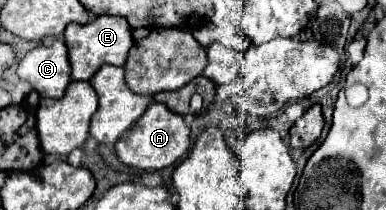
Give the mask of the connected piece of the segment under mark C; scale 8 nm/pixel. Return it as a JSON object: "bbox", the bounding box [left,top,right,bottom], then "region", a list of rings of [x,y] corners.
{"bbox":[17,39,71,99],"region":[[[57,39],[51,47],[35,47],[21,61],[17,75],[31,83],[41,97],[59,99],[71,83],[71,67],[67,47],[63,39]]]}

